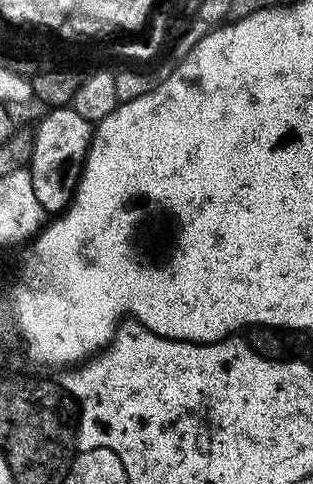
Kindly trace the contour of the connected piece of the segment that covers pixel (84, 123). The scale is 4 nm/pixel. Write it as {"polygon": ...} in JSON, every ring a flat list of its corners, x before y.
{"polygon":[[69,106,50,109,33,131,33,151,27,167,35,196,46,212,60,212,73,200,79,168,85,165,89,143,93,141,94,123,79,116]]}

